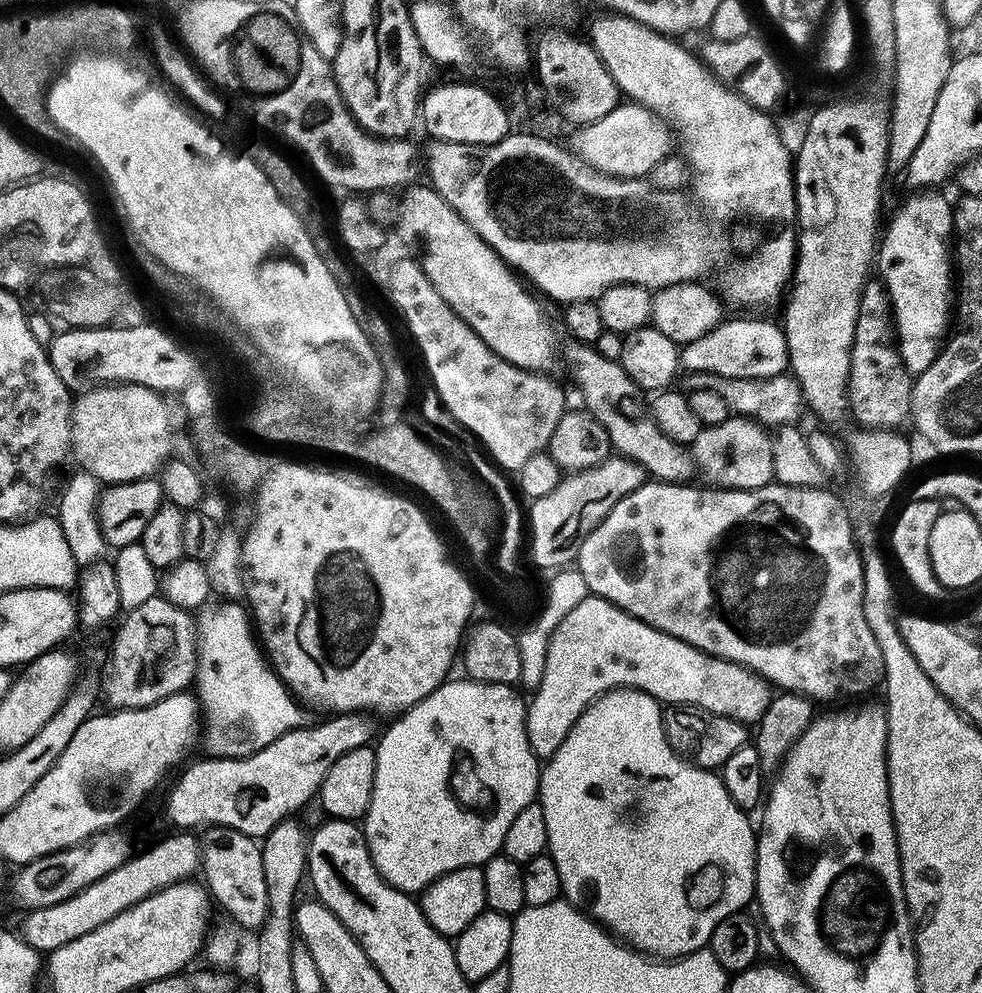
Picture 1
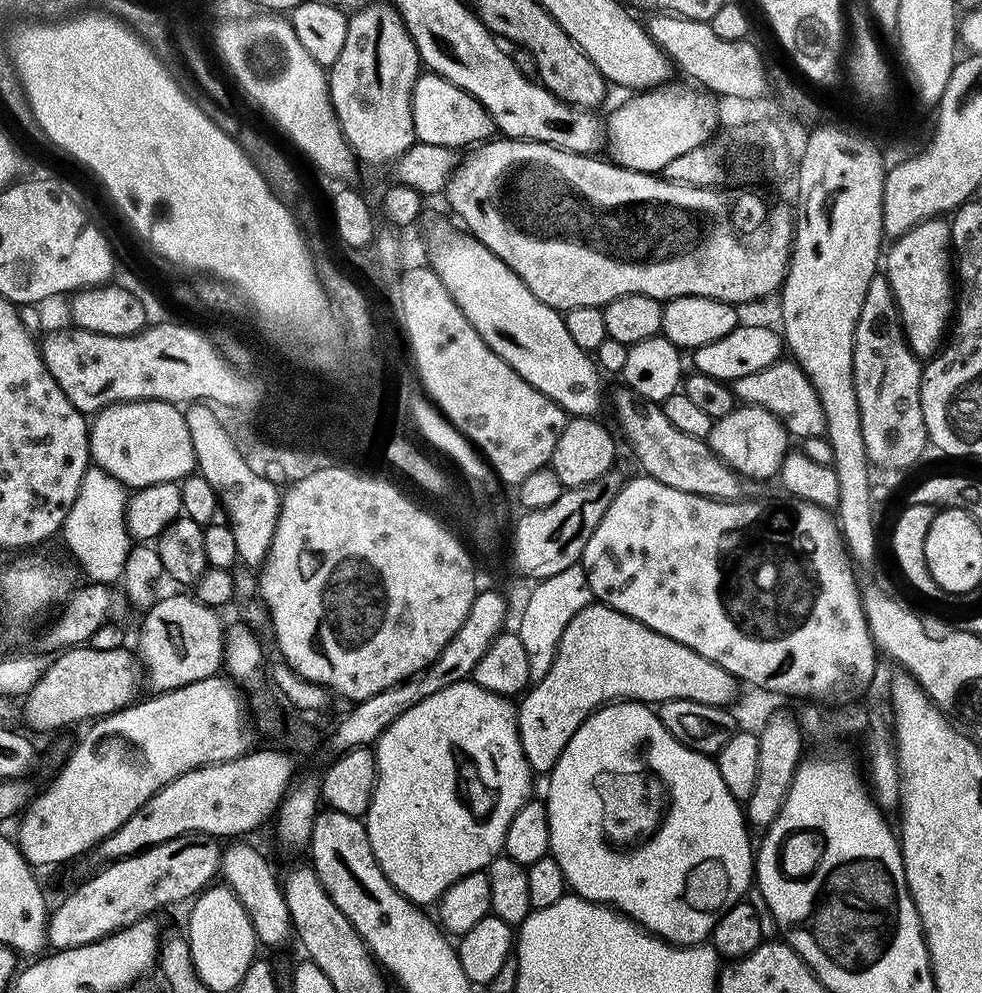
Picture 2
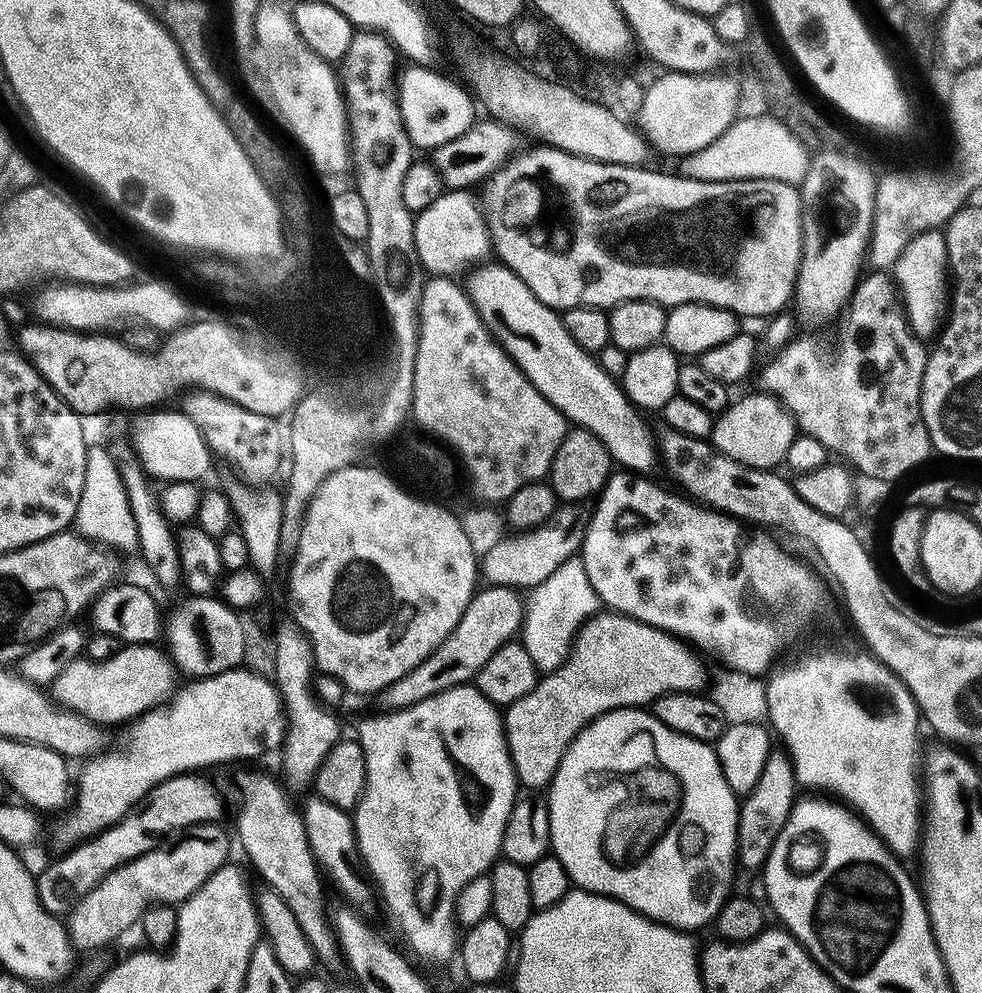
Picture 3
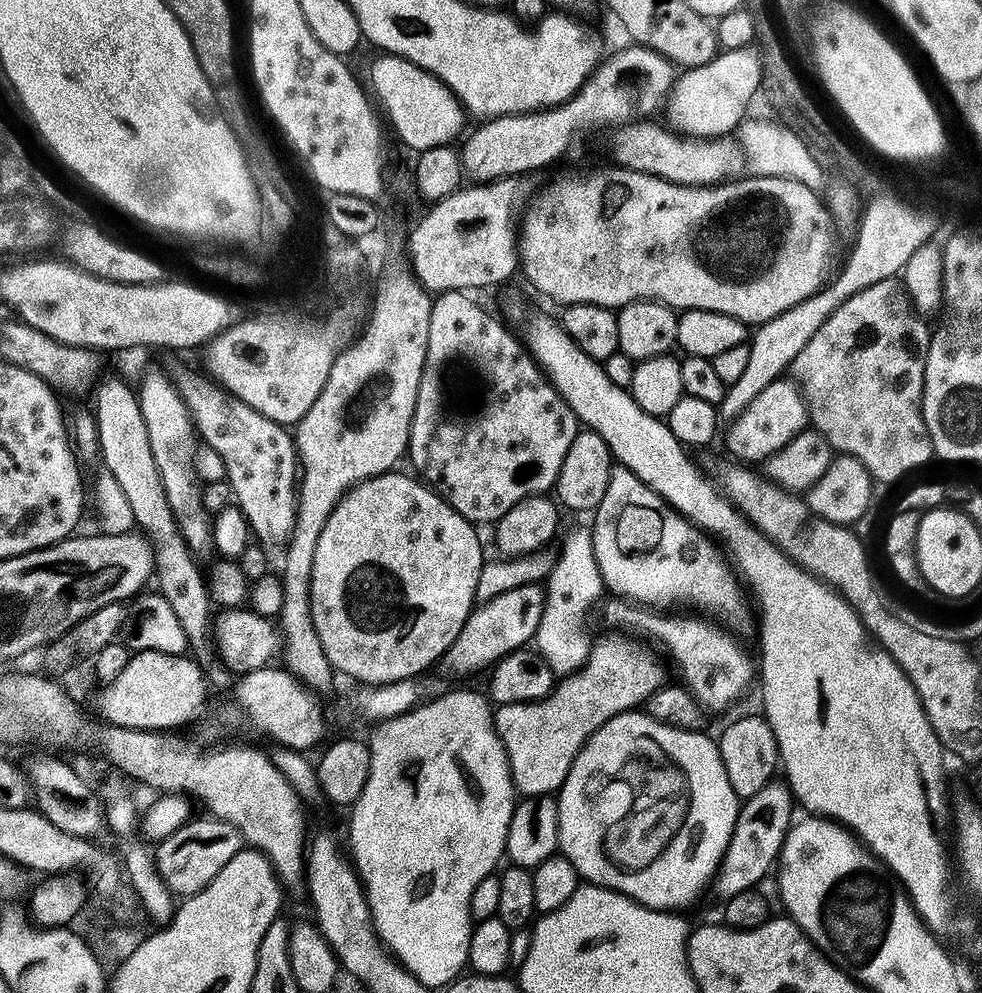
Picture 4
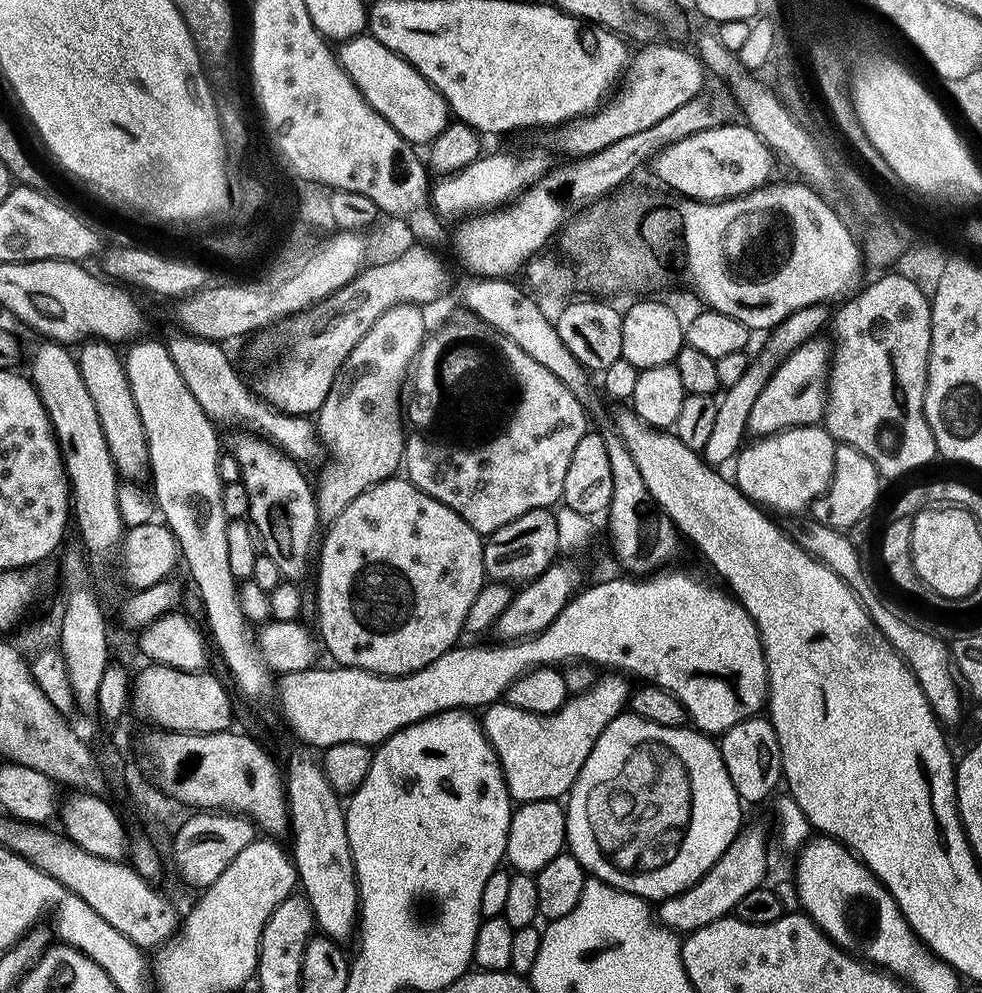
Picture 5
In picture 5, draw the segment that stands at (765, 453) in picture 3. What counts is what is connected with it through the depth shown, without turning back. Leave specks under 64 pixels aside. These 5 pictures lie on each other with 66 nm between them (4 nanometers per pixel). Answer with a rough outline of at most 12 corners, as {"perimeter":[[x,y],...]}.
{"perimeter":[[796,351],[772,372],[747,418],[763,438],[813,427],[827,368]]}

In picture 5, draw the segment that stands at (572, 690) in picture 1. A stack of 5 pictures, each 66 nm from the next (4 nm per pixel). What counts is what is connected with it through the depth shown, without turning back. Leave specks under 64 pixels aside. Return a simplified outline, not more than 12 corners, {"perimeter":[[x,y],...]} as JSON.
{"perimeter":[[601,675],[545,716],[483,709],[513,801],[567,797],[625,711]]}

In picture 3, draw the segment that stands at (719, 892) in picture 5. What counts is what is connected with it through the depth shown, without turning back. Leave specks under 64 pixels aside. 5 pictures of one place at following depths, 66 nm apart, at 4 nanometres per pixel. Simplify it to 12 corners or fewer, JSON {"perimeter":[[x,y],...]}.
{"perimeter":[[773,750],[739,801],[736,858],[763,869],[798,799],[787,751]]}

